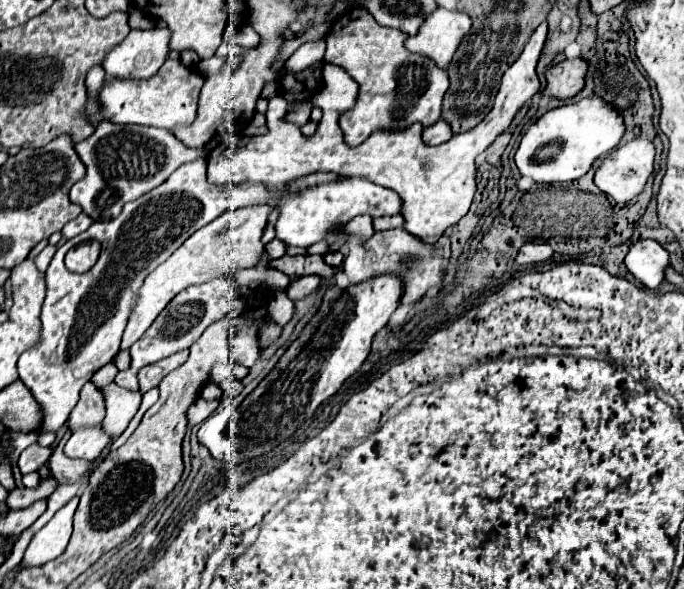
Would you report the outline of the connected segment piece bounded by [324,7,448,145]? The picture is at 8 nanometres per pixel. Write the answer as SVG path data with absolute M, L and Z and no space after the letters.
M354 7L332 23L324 61L344 67L360 85L356 107L340 117L348 145L360 145L376 129L404 129L414 121L428 127L440 119L448 73L440 71L432 59L410 53L404 47L406 39L408 35L398 29L376 25L376 19L364 7Z

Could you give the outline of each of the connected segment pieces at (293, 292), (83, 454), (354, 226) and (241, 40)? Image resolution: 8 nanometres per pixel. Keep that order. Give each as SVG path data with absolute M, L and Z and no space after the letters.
M306 275L306 277L300 277L300 279L294 279L288 287L286 287L286 295L292 299L292 301L300 301L304 297L308 297L310 293L314 293L318 287L320 287L320 277L318 275Z
M102 427L80 429L72 433L72 437L66 441L64 453L72 459L96 459L108 443L110 437L102 431Z
M356 217L356 219L352 219L348 223L348 227L344 229L346 239L348 237L360 237L362 241L366 241L366 237L372 237L372 233L375 232L372 223L370 217Z
M243 26L237 29L236 36L238 39L237 44L248 49L257 46L261 40L260 36L251 26Z

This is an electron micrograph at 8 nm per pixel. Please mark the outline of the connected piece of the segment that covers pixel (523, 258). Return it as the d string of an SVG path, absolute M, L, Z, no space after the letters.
M526 243L518 257L516 257L516 263L520 265L528 265L528 263L540 263L540 261L546 261L552 257L552 247L546 245L546 243Z

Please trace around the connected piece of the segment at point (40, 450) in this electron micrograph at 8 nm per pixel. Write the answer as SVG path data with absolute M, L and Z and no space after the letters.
M38 443L30 445L30 447L20 455L20 459L18 459L18 467L20 467L22 475L38 471L38 469L50 459L50 455L52 455L52 449L50 449L50 447L42 447L42 445L38 445Z

